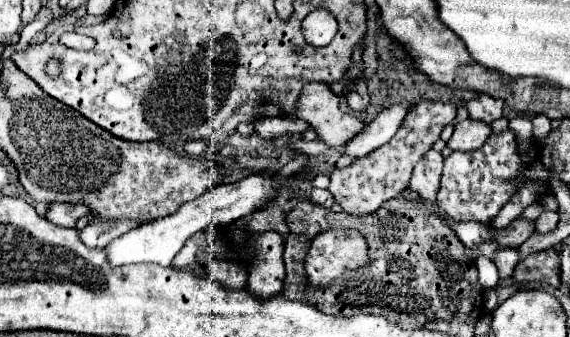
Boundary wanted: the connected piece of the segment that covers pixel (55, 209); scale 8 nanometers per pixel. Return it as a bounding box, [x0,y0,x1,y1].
[44,204,88,228]

